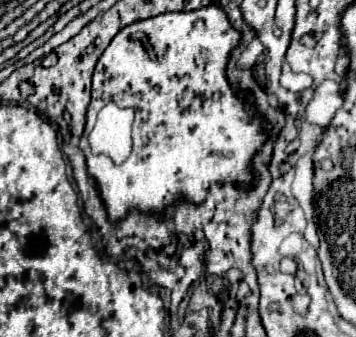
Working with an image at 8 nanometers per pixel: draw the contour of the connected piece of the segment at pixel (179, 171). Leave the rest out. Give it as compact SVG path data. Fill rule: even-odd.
M216 4L194 12L164 12L160 16L136 22L132 26L122 28L98 58L94 78L92 78L92 100L86 114L86 128L82 136L82 150L86 150L86 164L90 176L96 180L100 196L106 204L108 218L112 222L126 218L132 210L146 212L162 212L164 206L170 206L174 200L186 198L196 204L204 202L206 190L216 182L236 182L240 186L252 186L252 170L250 160L264 144L266 134L262 130L262 122L254 116L252 104L248 106L238 100L234 90L226 80L226 58L228 52L240 42L240 32L236 32L224 10ZM144 30L146 36L152 36L152 46L156 48L156 60L150 60L146 48L140 40L132 40L132 32ZM108 102L132 106L136 112L134 120L134 146L136 150L128 156L126 162L114 164L108 156L94 156L88 148L88 134L94 126L96 114Z

